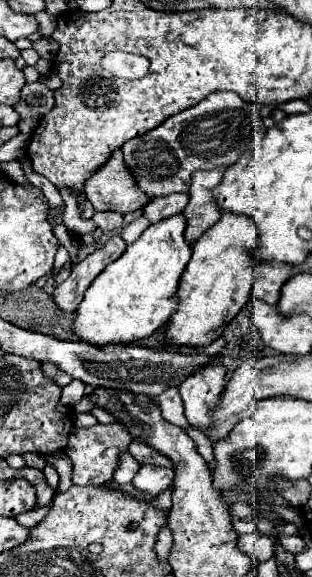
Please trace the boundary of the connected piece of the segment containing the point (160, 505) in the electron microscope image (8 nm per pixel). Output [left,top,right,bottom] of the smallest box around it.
[151,484,173,512]

